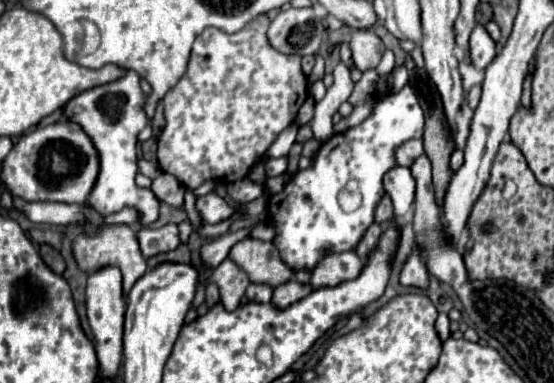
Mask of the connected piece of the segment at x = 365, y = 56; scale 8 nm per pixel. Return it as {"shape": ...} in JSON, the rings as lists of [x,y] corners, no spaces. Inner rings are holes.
{"shape":[[[358,30],[350,38],[350,50],[352,50],[356,68],[360,72],[366,72],[366,70],[374,70],[380,64],[386,52],[386,46],[374,34],[374,30]]]}

